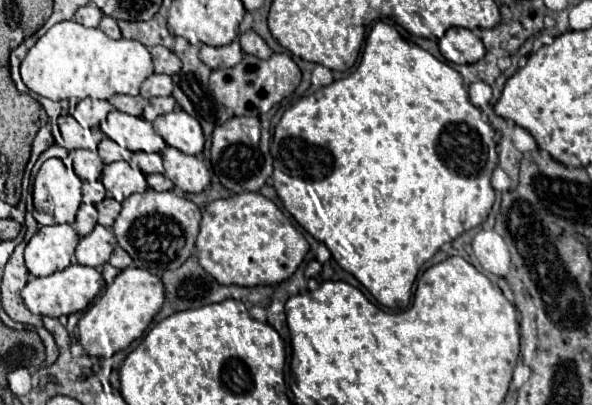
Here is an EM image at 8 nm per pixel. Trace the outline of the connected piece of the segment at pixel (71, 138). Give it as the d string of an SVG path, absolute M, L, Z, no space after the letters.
M60 116L58 128L62 140L55 140L55 143L67 150L85 148L96 151L98 144L106 137L97 127L84 129L72 116Z

